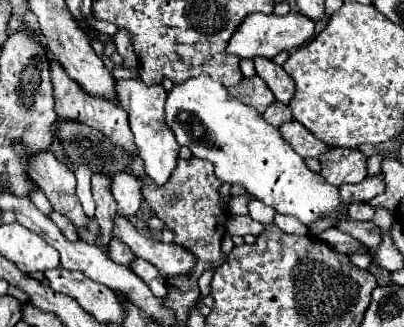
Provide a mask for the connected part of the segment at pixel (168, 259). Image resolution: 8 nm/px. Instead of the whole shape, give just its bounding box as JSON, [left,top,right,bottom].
[111,217,195,279]

